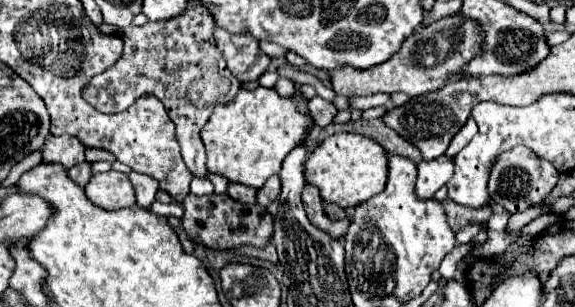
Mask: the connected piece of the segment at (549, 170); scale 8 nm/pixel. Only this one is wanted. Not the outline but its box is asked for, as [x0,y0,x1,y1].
[489,146,559,214]

